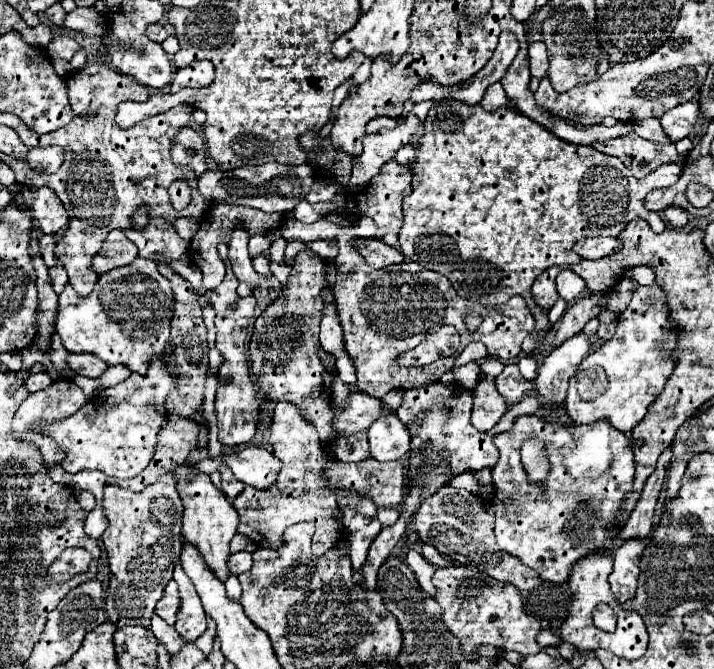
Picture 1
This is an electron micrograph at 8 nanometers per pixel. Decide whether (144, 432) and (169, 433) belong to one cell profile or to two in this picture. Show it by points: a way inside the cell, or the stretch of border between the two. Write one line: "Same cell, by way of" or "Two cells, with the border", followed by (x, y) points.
Two cells, with the border (107, 477), (120, 479), (135, 478), (146, 469), (150, 460), (154, 457), (157, 435), (167, 415)

